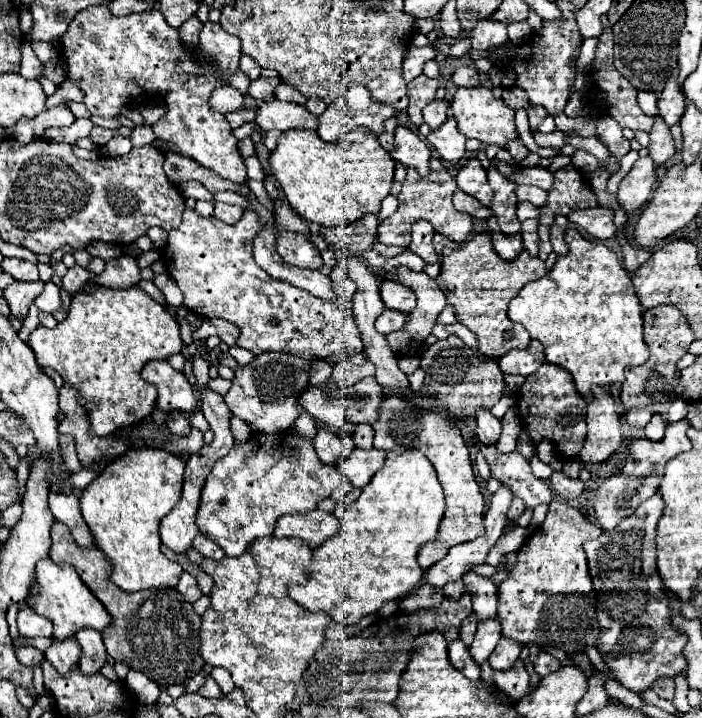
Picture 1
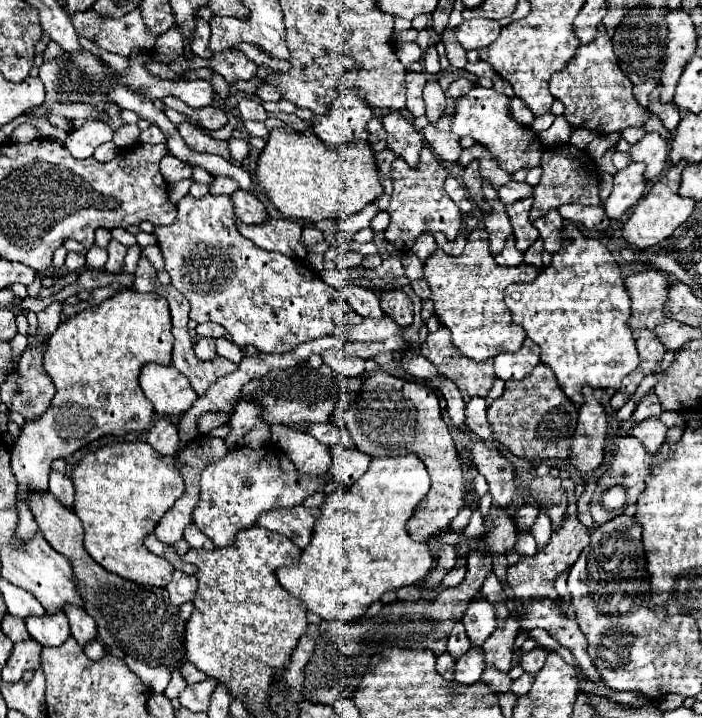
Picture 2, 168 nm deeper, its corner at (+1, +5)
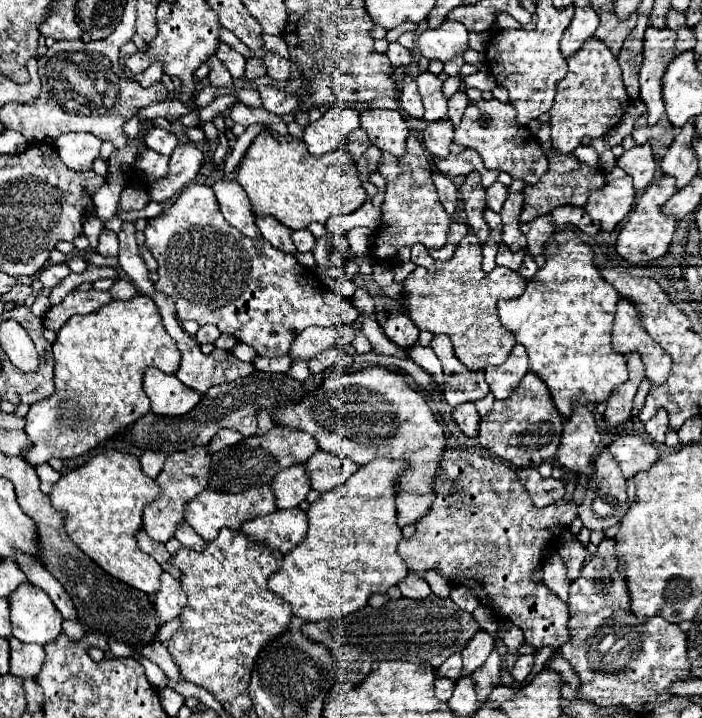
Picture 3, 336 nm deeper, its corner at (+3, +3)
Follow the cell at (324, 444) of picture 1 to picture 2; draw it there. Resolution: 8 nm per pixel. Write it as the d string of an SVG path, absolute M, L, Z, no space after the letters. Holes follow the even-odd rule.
M271 425L271 437L285 451L301 473L325 475L331 467L331 447L317 441L305 431L295 431L285 425Z

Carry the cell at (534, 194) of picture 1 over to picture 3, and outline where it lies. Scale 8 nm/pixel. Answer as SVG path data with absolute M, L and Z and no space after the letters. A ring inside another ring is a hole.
M499 181L493 183L493 185L487 189L487 207L489 207L491 211L499 213L501 207L503 207L503 199L507 199L507 195L509 195L509 191L507 191L505 185L501 185Z

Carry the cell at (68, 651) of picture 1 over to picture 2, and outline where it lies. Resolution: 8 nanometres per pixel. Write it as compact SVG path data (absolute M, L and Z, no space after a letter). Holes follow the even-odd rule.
M63 613L45 615L45 617L27 617L25 623L29 635L41 645L59 647L67 641L67 637L71 637L69 621Z

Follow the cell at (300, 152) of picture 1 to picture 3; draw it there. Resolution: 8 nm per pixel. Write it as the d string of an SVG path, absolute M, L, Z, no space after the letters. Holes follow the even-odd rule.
M269 133L257 135L249 145L249 149L245 151L245 157L237 167L237 183L247 191L251 201L251 211L255 217L275 217L289 229L305 229L313 221L325 223L331 217L353 213L367 199L367 193L361 187L361 179L357 175L355 161L351 161L343 149L313 157L309 155L307 145L303 141L277 143Z

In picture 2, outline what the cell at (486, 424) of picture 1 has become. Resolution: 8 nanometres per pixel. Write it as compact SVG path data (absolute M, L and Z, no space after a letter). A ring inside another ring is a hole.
M473 397L467 401L467 425L469 429L483 441L493 439L493 427L487 421L487 403L481 397Z

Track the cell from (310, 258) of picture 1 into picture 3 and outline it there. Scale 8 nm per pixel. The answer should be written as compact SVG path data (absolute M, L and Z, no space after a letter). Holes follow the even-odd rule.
M221 179L213 183L215 197L219 201L219 209L229 225L237 227L247 237L261 237L255 225L255 217L251 215L251 205L247 193L237 181Z

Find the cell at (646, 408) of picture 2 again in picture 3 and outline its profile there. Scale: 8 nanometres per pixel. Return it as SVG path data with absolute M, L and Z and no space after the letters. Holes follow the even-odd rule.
M659 409L655 417L651 417L645 423L645 431L647 435L655 441L655 443L665 443L665 433L667 433L667 411Z

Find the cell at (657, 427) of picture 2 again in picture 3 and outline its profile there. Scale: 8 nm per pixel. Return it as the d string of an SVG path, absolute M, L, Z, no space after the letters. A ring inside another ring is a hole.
M621 435L617 437L607 451L621 467L621 473L625 479L633 477L639 471L647 471L657 459L657 447L651 443L645 443L641 437L635 435Z

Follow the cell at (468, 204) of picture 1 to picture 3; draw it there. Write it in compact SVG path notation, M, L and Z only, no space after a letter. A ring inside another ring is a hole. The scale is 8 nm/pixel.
M433 173L433 183L435 183L435 189L439 193L439 201L441 201L443 209L449 215L453 215L455 207L457 207L457 189L455 189L453 181L443 173Z

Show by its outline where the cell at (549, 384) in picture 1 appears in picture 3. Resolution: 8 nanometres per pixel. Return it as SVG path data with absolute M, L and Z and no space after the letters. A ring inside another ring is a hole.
M531 371L519 383L519 387L505 401L495 401L493 411L487 413L479 423L479 443L491 453L503 457L513 467L539 467L543 461L553 459L559 435L563 429L563 417L555 411L551 403L551 395L547 393L547 385Z

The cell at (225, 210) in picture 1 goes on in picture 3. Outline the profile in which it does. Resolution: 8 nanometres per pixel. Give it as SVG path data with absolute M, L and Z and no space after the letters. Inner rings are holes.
M257 217L257 227L259 227L261 235L263 235L275 249L279 249L281 253L295 255L295 245L293 245L293 241L291 241L291 229L289 229L289 227L283 227L277 219L271 219L271 217L265 217L265 219L259 219L259 217Z

